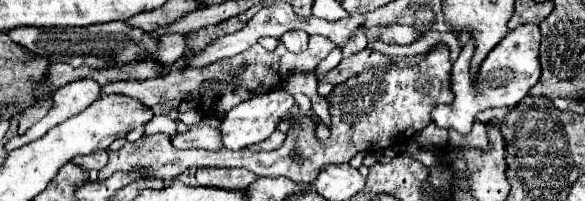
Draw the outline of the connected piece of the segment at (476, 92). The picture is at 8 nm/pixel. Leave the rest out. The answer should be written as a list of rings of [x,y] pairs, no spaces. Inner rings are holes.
[[[535,24],[517,26],[483,60],[477,82],[473,82],[471,74],[469,74],[469,62],[473,58],[473,44],[471,42],[465,44],[451,70],[451,90],[455,94],[455,100],[451,104],[433,108],[433,122],[441,128],[455,128],[461,134],[467,134],[473,126],[477,112],[481,112],[485,108],[515,106],[519,100],[523,100],[527,96],[529,88],[535,86],[541,76],[539,42],[541,42],[539,26],[535,26]]]

